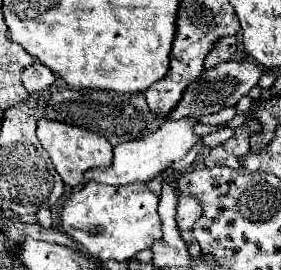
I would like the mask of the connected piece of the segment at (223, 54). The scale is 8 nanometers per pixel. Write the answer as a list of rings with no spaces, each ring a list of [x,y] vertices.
[[[227,36],[227,38],[221,38],[215,48],[209,52],[209,56],[205,58],[205,68],[213,68],[221,62],[229,62],[233,58],[233,54],[237,52],[237,38],[235,36]]]

